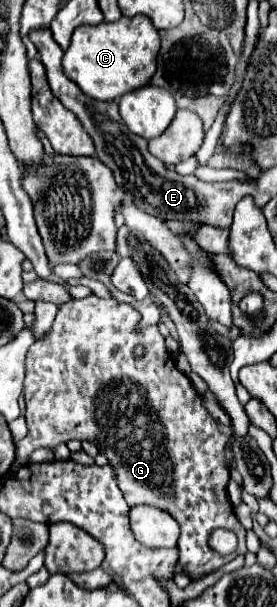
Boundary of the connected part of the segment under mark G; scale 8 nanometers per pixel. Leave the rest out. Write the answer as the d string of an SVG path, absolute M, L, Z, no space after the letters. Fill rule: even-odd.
M88 296L88 298L82 298L82 300L74 300L74 302L68 302L68 304L62 304L58 308L58 314L54 318L54 324L52 328L40 338L36 340L30 350L28 350L28 356L26 356L26 380L24 380L24 400L26 400L26 408L28 412L24 414L28 418L28 436L24 440L20 440L16 444L16 456L30 456L36 448L56 448L60 442L68 442L68 440L90 440L98 446L100 452L104 452L104 456L108 458L110 466L114 468L116 476L118 476L118 486L126 498L126 502L130 506L138 506L138 504L150 504L150 506L156 506L160 510L166 510L170 516L174 516L174 520L178 520L180 524L180 540L178 540L178 550L180 550L180 566L182 570L192 578L192 580L198 580L218 568L222 568L224 564L228 564L230 560L234 560L238 554L246 554L246 530L244 526L238 522L238 518L234 516L234 510L232 510L232 504L230 504L230 498L228 498L228 492L226 492L226 484L230 480L230 472L228 472L228 466L224 462L224 444L228 440L228 436L232 434L230 426L222 426L214 420L214 416L204 408L202 404L202 396L194 390L192 382L188 380L186 374L182 374L172 356L168 354L166 346L164 346L164 336L160 334L158 326L148 326L148 328L138 328L140 324L140 314L130 306L130 304L124 304L124 302L118 302L116 298L98 298L98 296ZM136 344L142 344L146 348L146 354L144 358L136 360L132 356L132 350ZM216 528L226 528L226 530L232 530L236 536L238 536L238 548L228 554L228 556L220 556L216 550L210 548L210 534L212 530Z

